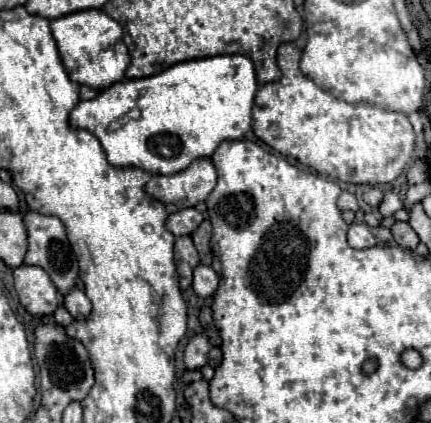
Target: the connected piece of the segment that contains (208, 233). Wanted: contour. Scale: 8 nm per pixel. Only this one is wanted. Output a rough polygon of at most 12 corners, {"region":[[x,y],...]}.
{"region":[[204,219],[192,233],[200,263],[212,263],[210,221]]}

